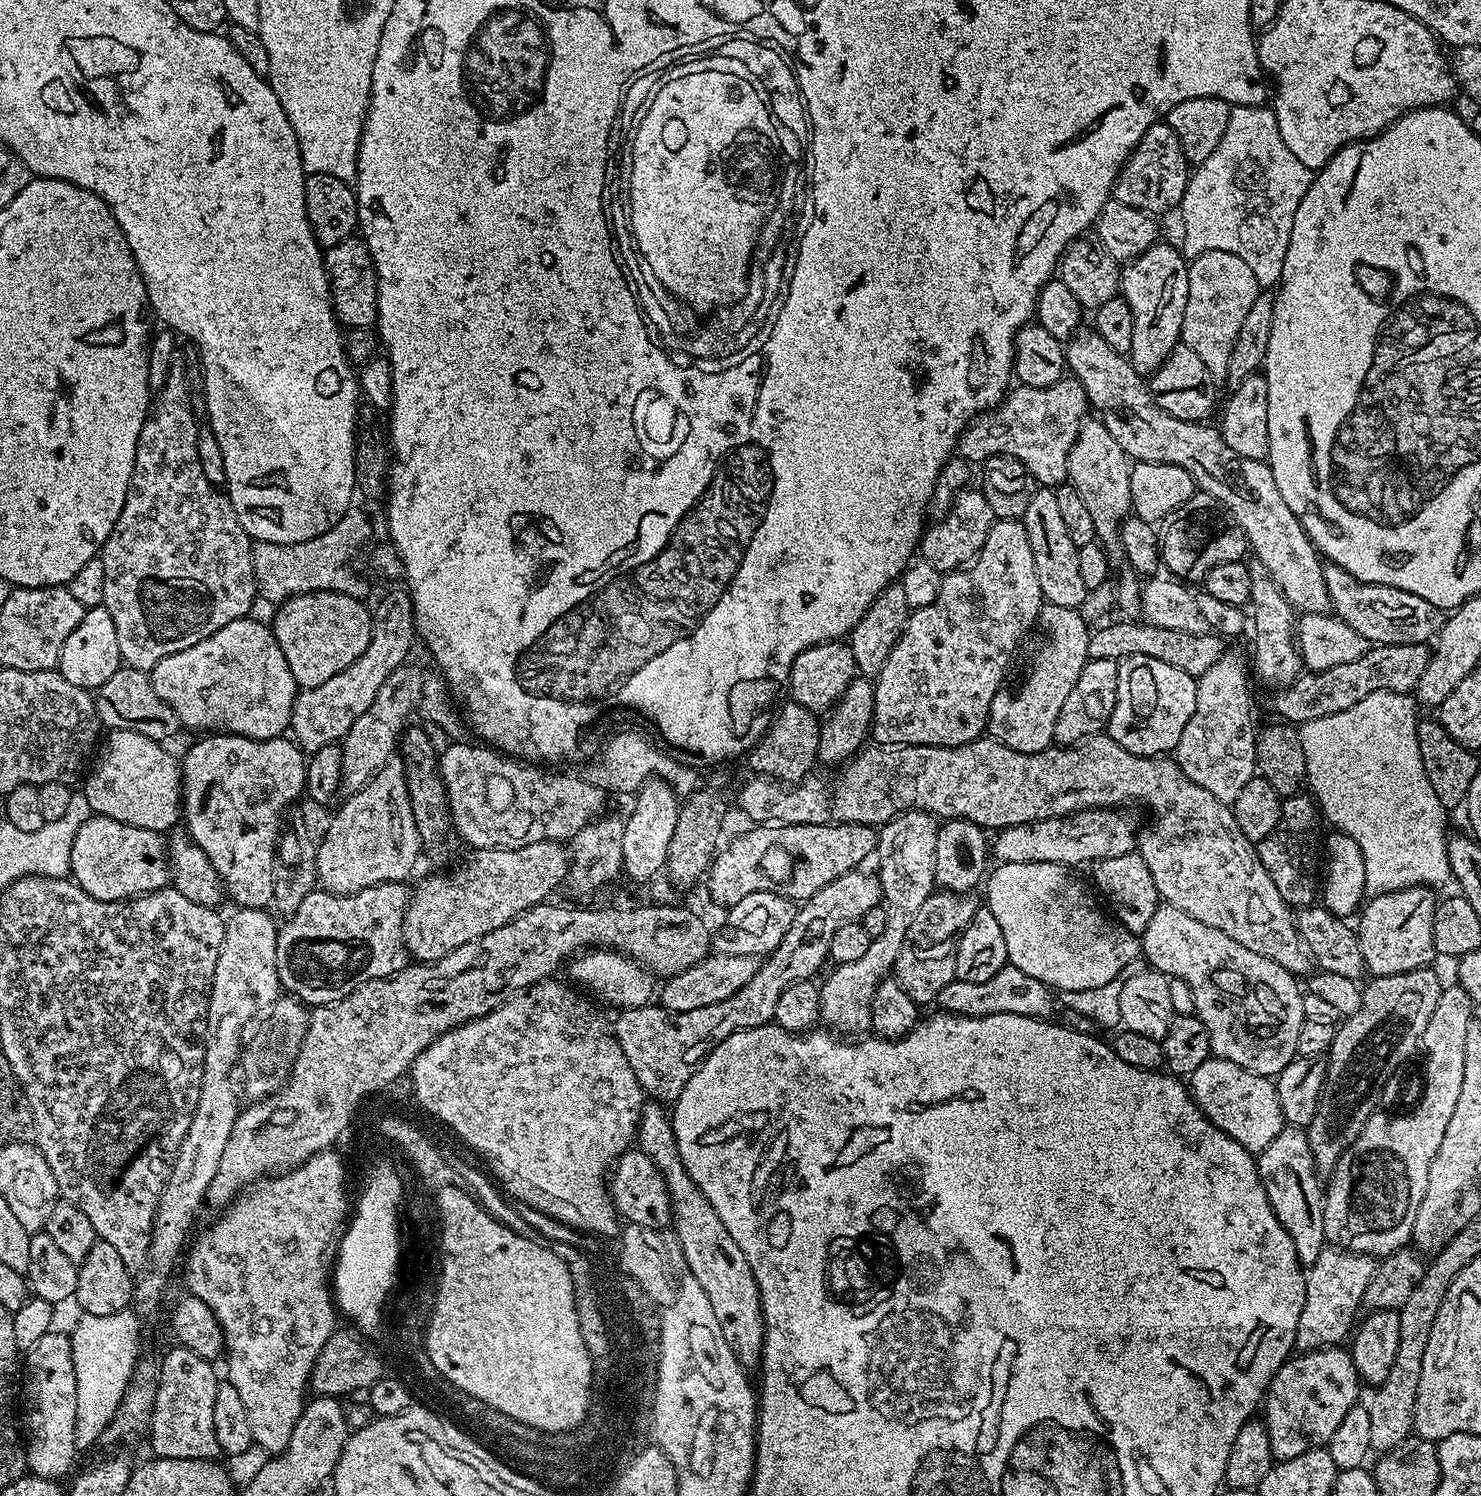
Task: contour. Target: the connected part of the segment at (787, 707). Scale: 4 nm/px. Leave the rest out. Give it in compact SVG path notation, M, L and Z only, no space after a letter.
M791 702L784 703L779 705L780 713L778 708L771 717L764 737L753 746L751 752L747 753L746 761L748 760L749 766L756 771L753 773L757 777L791 786L809 779L813 775L812 767L817 767L821 721L817 713L806 710L806 706L798 706Z

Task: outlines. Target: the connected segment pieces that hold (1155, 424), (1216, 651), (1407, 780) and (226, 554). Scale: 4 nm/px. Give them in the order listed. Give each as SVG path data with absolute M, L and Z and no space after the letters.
M1080 330L1075 333L1067 341L1064 349L1064 359L1066 361L1066 368L1075 380L1084 387L1084 392L1088 395L1089 405L1098 411L1098 418L1106 426L1106 430L1110 430L1110 434L1114 437L1114 442L1118 442L1118 446L1122 446L1122 450L1128 455L1129 461L1132 462L1162 462L1170 466L1182 466L1182 470L1186 470L1196 480L1196 487L1201 492L1209 492L1214 498L1218 498L1218 502L1222 502L1231 510L1232 517L1238 522L1238 526L1242 526L1242 530L1248 539L1248 547L1251 555L1258 561L1262 562L1262 566L1266 566L1266 572L1270 574L1270 578L1274 578L1274 582L1278 586L1278 590L1282 590L1282 594L1286 598L1286 602L1290 602L1292 607L1296 609L1297 613L1303 614L1309 612L1310 614L1318 614L1319 612L1328 612L1331 609L1330 594L1326 590L1326 582L1324 581L1324 567L1322 565L1322 557L1317 552L1316 547L1313 546L1312 540L1306 534L1306 530L1298 522L1298 518L1294 514L1294 510L1290 510L1290 506L1286 506L1286 502L1282 498L1282 494L1278 491L1278 486L1274 486L1274 474L1272 468L1267 462L1262 460L1255 460L1254 458L1242 458L1242 454L1234 454L1234 450L1230 450L1230 446L1226 446L1226 438L1222 438L1219 427L1213 426L1208 422L1189 422L1182 418L1174 418L1174 414L1166 414L1166 410L1162 410L1162 406L1158 406L1158 402L1152 397L1151 390L1148 389L1145 377L1138 374L1138 370L1134 370L1131 359L1128 356L1118 354L1118 350L1114 350L1104 341L1095 330Z
M1120 618L1117 624L1104 624L1095 629L1090 638L1088 659L1110 658L1117 662L1127 656L1145 656L1158 658L1158 662L1167 662L1169 666L1178 666L1178 670L1186 670L1186 674L1199 678L1210 670L1220 660L1226 651L1225 641L1211 631L1202 634L1186 634L1178 630L1166 630L1163 626L1147 622L1137 622L1135 619Z
M1375 692L1370 698L1362 698L1358 706L1350 706L1350 710L1342 710L1338 714L1330 714L1326 718L1314 718L1299 725L1302 738L1302 754L1306 758L1306 784L1310 789L1325 821L1328 820L1339 831L1344 832L1354 840L1362 850L1366 864L1365 893L1369 897L1380 896L1384 892L1393 892L1403 888L1413 888L1419 884L1425 886L1437 886L1436 884L1449 883L1452 880L1452 867L1448 858L1448 829L1449 813L1438 802L1438 794L1434 794L1434 786L1430 786L1430 778L1426 778L1426 770L1422 766L1422 754L1418 750L1418 738L1416 737L1416 716L1418 704L1407 692Z
M179 370L170 372L165 385L155 393L154 403L150 408L150 418L145 420L142 430L138 434L138 446L134 454L134 470L132 471L132 484L126 494L126 502L122 506L122 514L118 514L118 522L106 538L103 548L98 553L106 574L106 594L103 608L110 610L110 618L114 618L114 631L118 634L118 650L120 659L127 667L137 668L143 672L151 673L162 658L170 654L178 654L178 650L190 650L190 646L198 646L202 638L210 638L214 630L222 630L222 626L230 626L230 622L245 619L252 608L252 603L258 600L256 591L256 575L252 569L251 536L242 530L238 518L234 514L234 506L228 501L227 495L217 485L211 484L202 474L202 462L198 462L198 434L200 428L196 424L196 412L192 409L192 400L188 397L188 384Z

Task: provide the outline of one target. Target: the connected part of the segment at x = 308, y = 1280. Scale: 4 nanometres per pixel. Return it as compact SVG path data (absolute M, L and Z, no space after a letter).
M325 1150L316 1152L306 1162L302 1162L296 1168L287 1169L279 1174L269 1175L259 1182L251 1185L243 1194L236 1197L231 1204L223 1209L224 1212L196 1241L192 1244L192 1249L183 1257L184 1260L184 1284L187 1295L194 1298L202 1298L206 1306L214 1312L214 1318L222 1326L224 1335L223 1355L228 1356L228 1376L227 1383L238 1390L238 1395L242 1398L242 1406L246 1406L246 1418L250 1418L250 1434L252 1443L258 1449L265 1448L268 1454L279 1454L286 1450L290 1442L290 1434L294 1434L294 1426L302 1414L306 1403L306 1395L310 1388L314 1362L318 1354L322 1354L322 1346L337 1331L336 1316L338 1309L333 1299L333 1289L330 1287L330 1273L334 1267L334 1257L337 1253L337 1245L341 1240L341 1233L344 1232L346 1221L350 1216L350 1196L344 1189L344 1164L340 1161L340 1156L336 1150Z

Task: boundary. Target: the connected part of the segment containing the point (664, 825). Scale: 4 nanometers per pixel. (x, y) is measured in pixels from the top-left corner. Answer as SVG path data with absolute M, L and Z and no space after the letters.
M659 778L645 782L633 800L636 801L632 804L632 813L624 820L622 872L636 884L648 884L656 875L660 876L665 871L667 850L673 841L682 800L671 786Z

